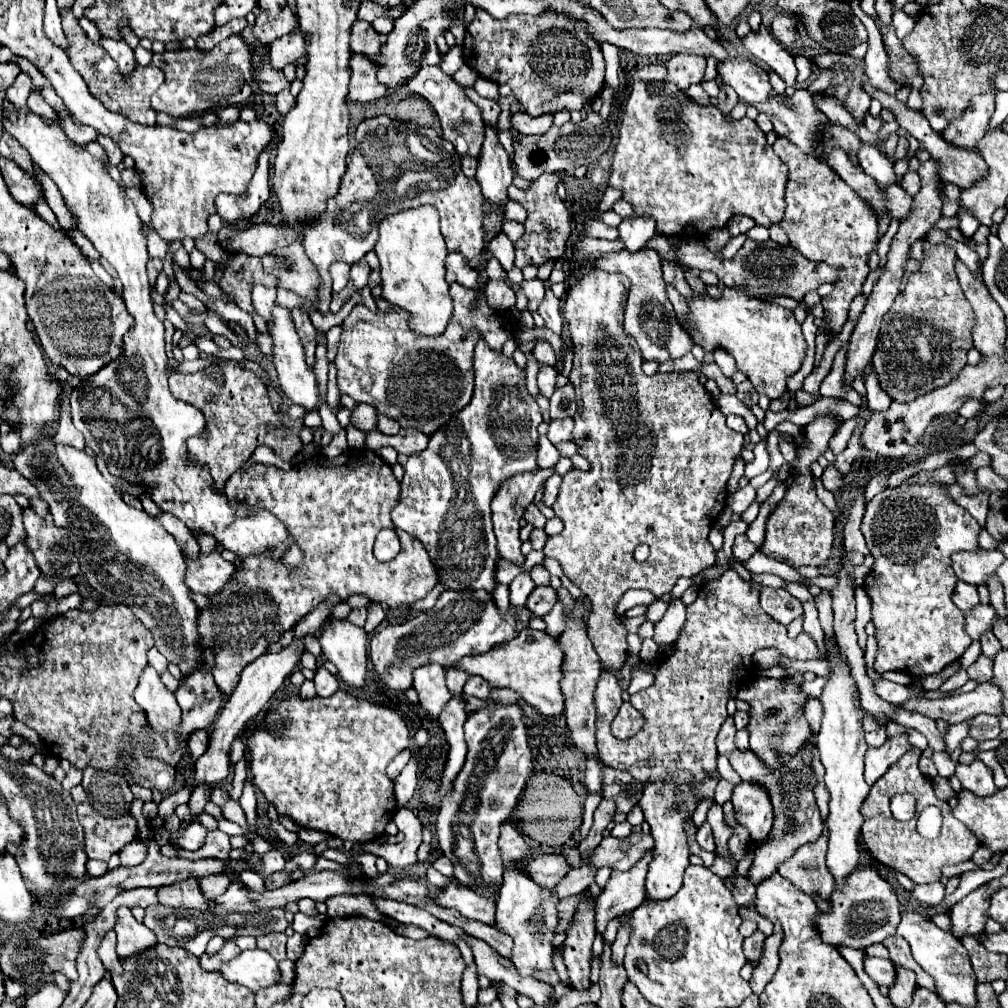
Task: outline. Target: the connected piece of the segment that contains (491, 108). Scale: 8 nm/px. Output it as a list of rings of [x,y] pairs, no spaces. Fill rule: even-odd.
[[[464,86],[462,90],[464,90],[464,94],[480,108],[482,118],[488,120],[488,122],[492,122],[492,126],[496,126],[496,118],[498,118],[498,114],[500,114],[500,106],[498,106],[494,100],[482,98],[474,88],[466,88],[466,86]]]

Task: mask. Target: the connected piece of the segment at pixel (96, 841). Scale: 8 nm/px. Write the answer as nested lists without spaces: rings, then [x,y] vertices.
[[[74,786],[70,794],[78,806],[78,818],[84,828],[84,850],[88,858],[108,862],[112,854],[120,852],[120,848],[136,838],[136,820],[130,814],[120,818],[100,816],[88,802],[82,786]]]

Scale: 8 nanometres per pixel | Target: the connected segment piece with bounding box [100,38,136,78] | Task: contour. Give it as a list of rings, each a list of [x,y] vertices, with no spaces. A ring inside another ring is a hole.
[[[102,38],[100,44],[106,48],[106,52],[114,58],[114,62],[118,64],[118,70],[122,76],[130,76],[134,66],[136,66],[136,60],[134,60],[134,50],[124,42],[124,40],[108,40],[108,38]]]

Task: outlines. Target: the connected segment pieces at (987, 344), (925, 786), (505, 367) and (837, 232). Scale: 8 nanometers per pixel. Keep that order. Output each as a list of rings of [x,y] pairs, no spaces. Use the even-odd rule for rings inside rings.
[[[958,260],[956,262],[960,286],[964,290],[964,296],[974,308],[978,324],[972,330],[974,338],[974,348],[982,356],[1004,356],[1004,340],[1006,340],[1006,324],[1004,324],[1004,314],[998,306],[998,302],[990,296],[986,284],[972,276],[968,268]]]
[[[912,750],[908,754],[904,754],[896,764],[892,764],[888,768],[888,772],[876,780],[876,784],[870,788],[868,798],[864,800],[862,806],[862,814],[864,814],[864,826],[862,826],[862,838],[866,848],[870,850],[870,854],[886,864],[888,868],[894,868],[898,872],[902,872],[904,876],[908,876],[914,884],[932,884],[936,880],[942,878],[942,866],[946,864],[960,864],[972,858],[972,854],[978,850],[980,842],[976,840],[976,836],[964,826],[960,824],[952,812],[950,806],[942,800],[936,798],[932,782],[918,770],[918,758],[920,758],[920,750]],[[900,792],[908,792],[918,796],[918,812],[926,806],[938,806],[942,816],[944,816],[944,824],[942,824],[942,834],[936,840],[928,840],[922,838],[916,830],[916,820],[910,822],[896,822],[890,814],[890,798],[894,794]]]
[[[482,342],[474,348],[474,376],[476,388],[470,404],[444,424],[444,428],[430,436],[428,448],[412,456],[398,454],[398,464],[404,468],[404,480],[400,482],[400,506],[392,510],[392,522],[396,528],[408,532],[424,544],[432,564],[436,566],[438,580],[444,582],[444,586],[450,590],[486,590],[488,594],[494,594],[494,588],[498,586],[498,548],[492,532],[490,502],[500,486],[514,474],[538,470],[536,428],[542,422],[542,414],[536,398],[532,398],[526,390],[524,370],[520,370],[512,358],[506,358],[502,352],[492,352]]]
[[[782,138],[776,140],[774,150],[788,166],[786,212],[780,228],[788,234],[790,244],[800,248],[808,260],[844,268],[844,276],[840,276],[832,294],[822,298],[822,306],[830,320],[830,332],[836,336],[848,318],[850,302],[862,292],[862,284],[870,272],[868,256],[878,246],[878,220],[872,216],[872,208],[868,208],[868,204],[864,204],[860,196],[856,196],[856,192],[852,192],[852,188],[848,188],[834,172],[830,172],[824,162],[814,160]]]

